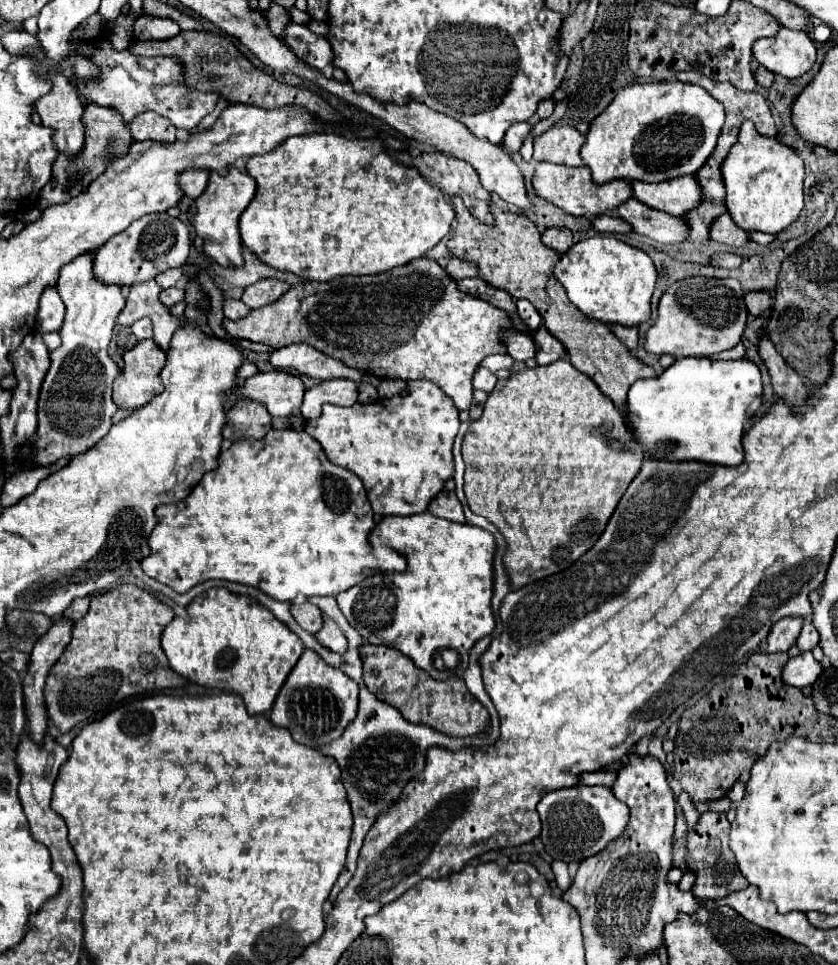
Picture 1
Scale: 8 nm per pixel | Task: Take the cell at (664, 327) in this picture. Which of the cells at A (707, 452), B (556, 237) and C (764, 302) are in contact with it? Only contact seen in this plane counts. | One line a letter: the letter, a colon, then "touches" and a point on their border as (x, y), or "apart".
A: touches (694, 356)
B: apart
C: touches (745, 304)

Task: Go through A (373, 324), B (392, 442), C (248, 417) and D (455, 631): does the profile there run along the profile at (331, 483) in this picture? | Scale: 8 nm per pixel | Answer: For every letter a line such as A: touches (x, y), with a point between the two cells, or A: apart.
A: apart
B: touches (342, 467)
C: touches (253, 438)
D: touches (378, 572)

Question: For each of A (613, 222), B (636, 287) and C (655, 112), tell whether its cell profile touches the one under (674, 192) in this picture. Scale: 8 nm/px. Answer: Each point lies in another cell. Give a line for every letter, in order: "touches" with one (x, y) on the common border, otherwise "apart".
A: apart
B: apart
C: touches (663, 181)

